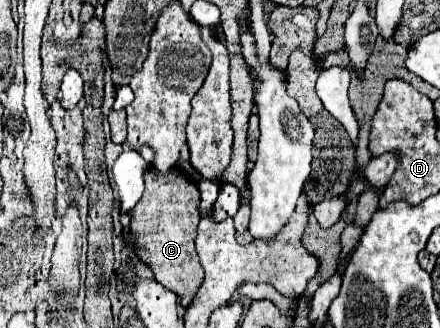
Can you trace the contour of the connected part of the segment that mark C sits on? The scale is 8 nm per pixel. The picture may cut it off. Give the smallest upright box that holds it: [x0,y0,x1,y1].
[125,166,203,308]

